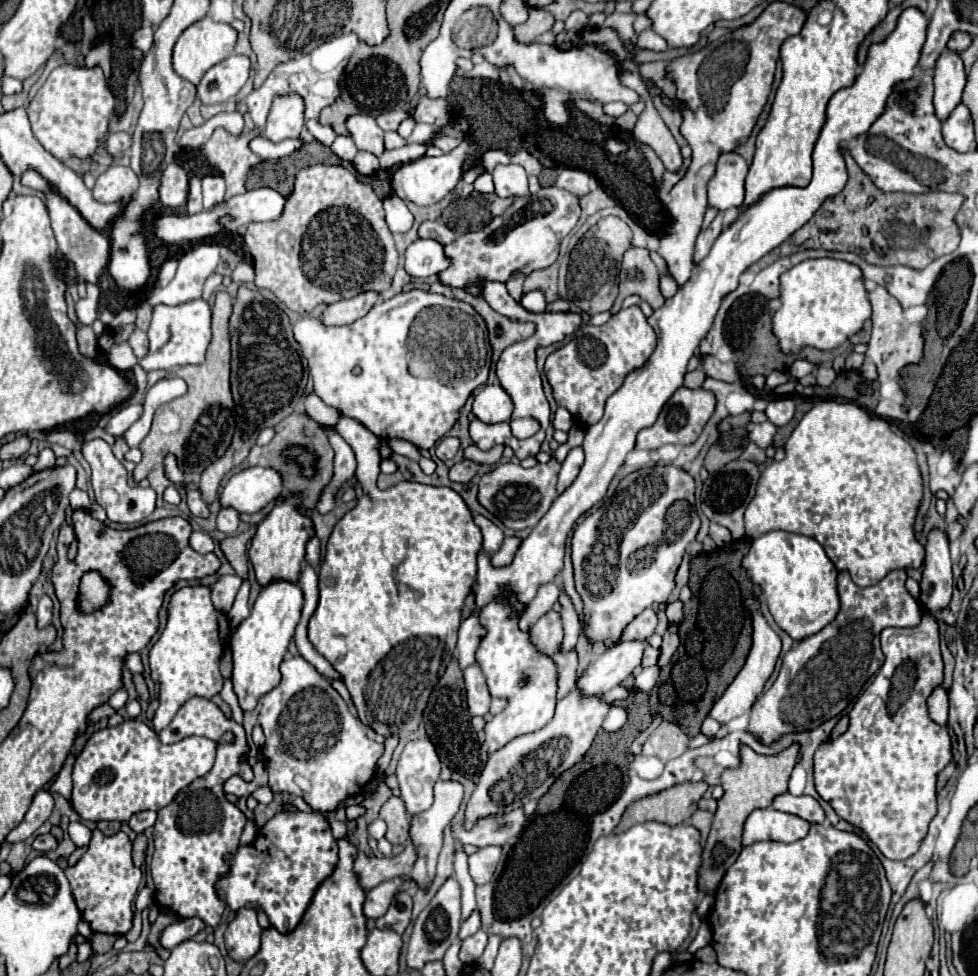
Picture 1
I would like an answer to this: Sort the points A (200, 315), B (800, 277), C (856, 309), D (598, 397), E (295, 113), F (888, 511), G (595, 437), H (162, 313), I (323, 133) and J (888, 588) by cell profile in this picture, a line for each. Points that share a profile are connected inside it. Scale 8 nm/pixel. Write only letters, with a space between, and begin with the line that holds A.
A H
B C
D
E
F
G
I
J

